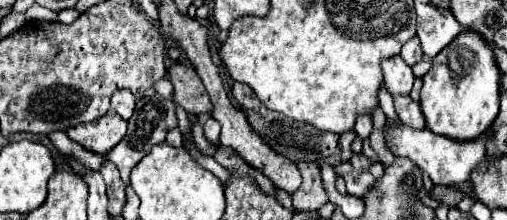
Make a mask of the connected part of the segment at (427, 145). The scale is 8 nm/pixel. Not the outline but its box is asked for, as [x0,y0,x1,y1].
[383,124,491,186]

